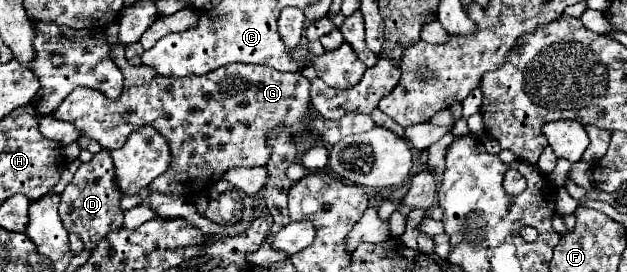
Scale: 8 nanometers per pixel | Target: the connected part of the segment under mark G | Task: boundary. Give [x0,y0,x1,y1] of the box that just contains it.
[55,24,309,196]

